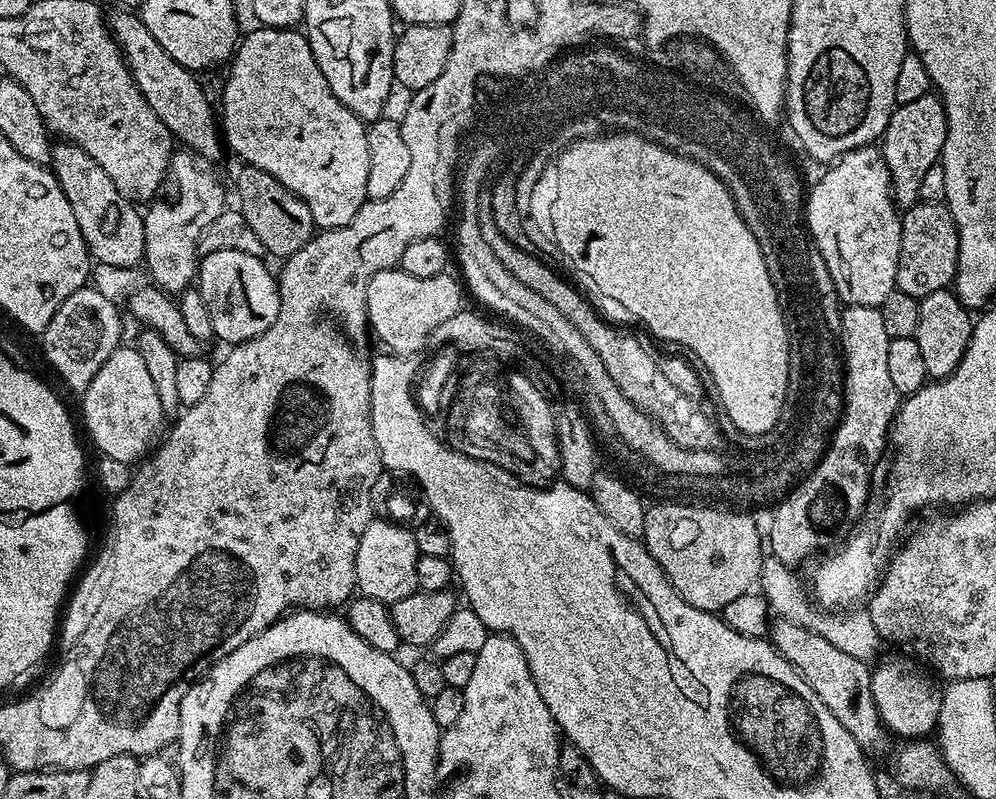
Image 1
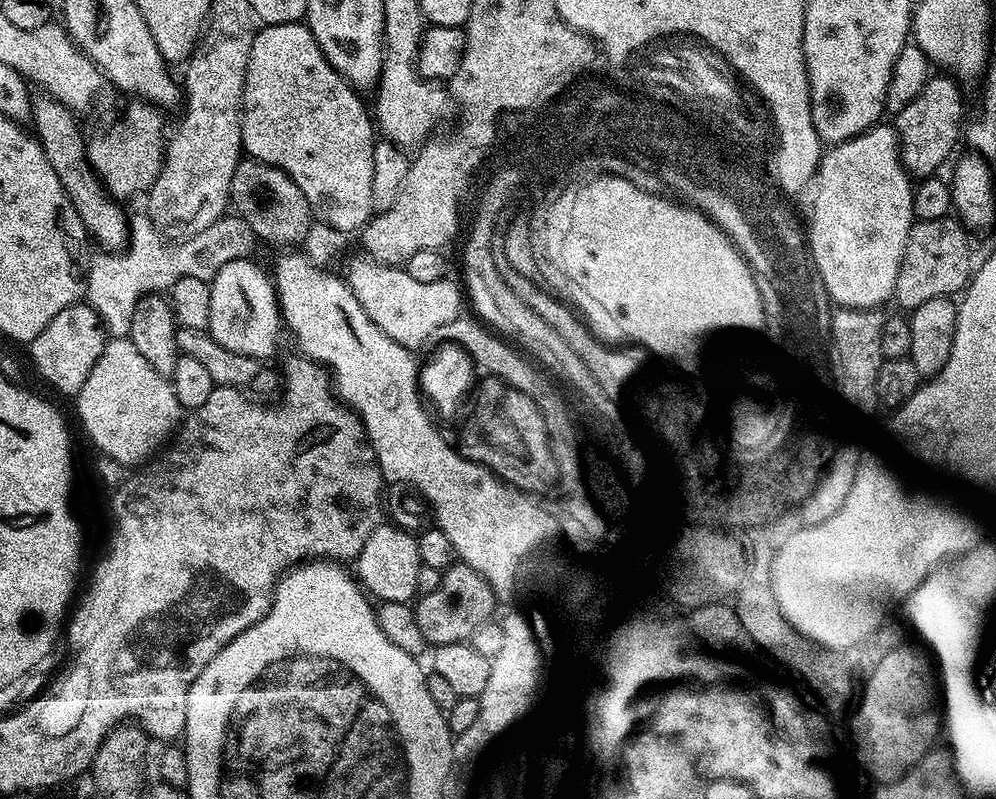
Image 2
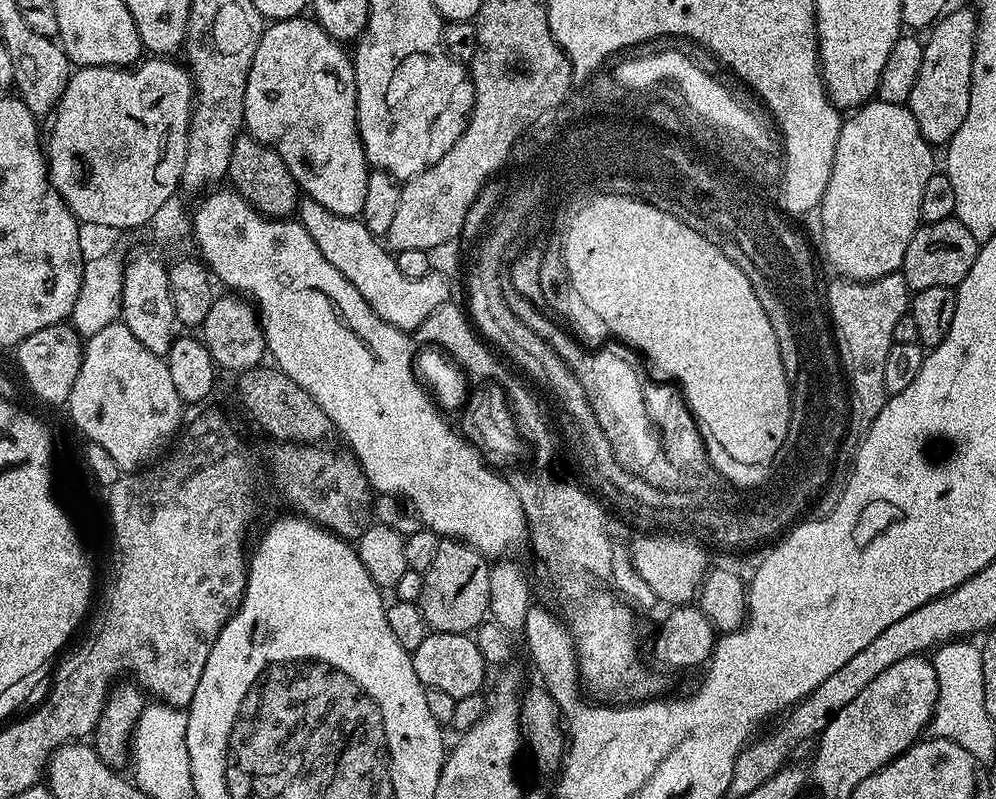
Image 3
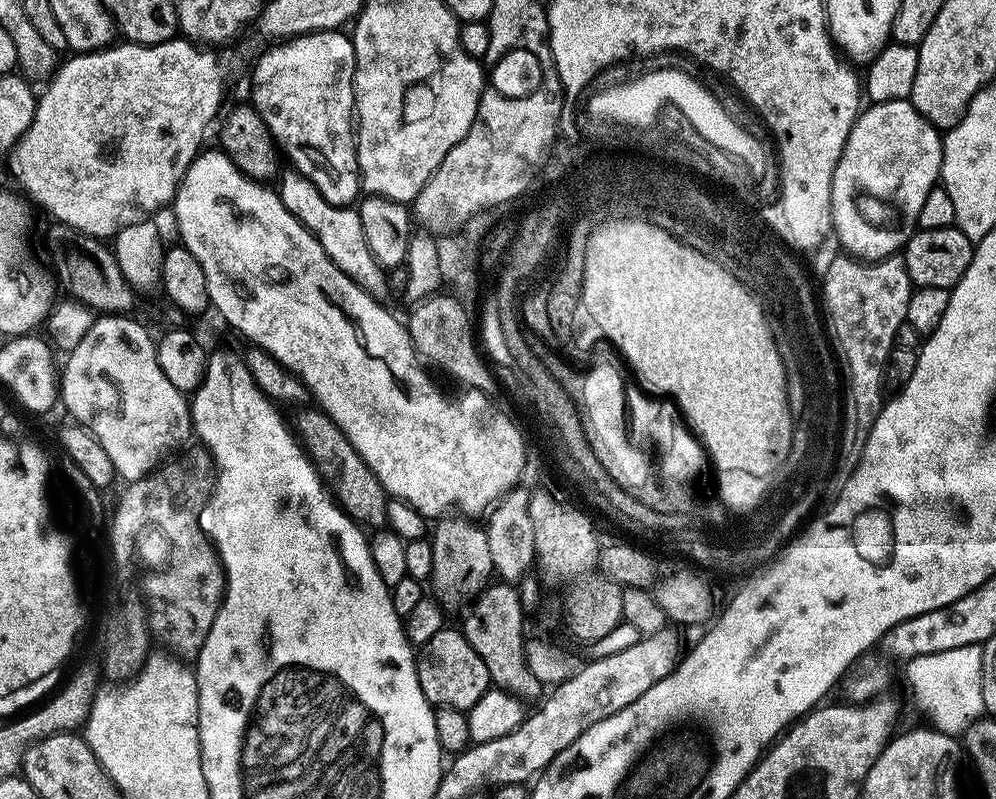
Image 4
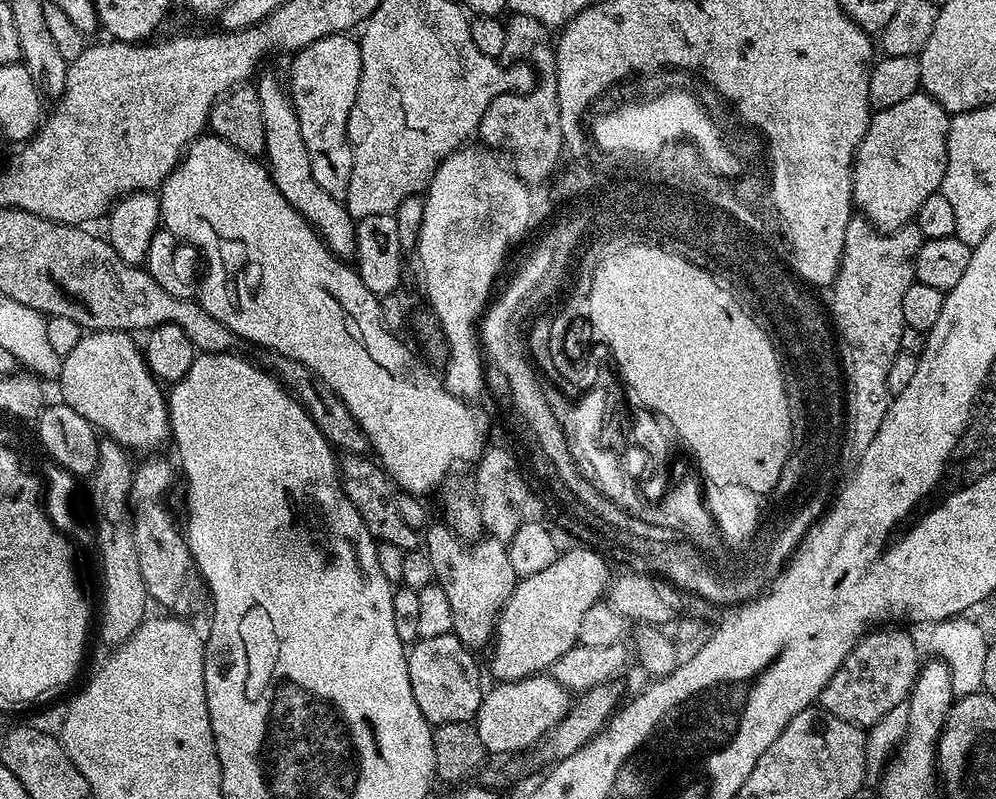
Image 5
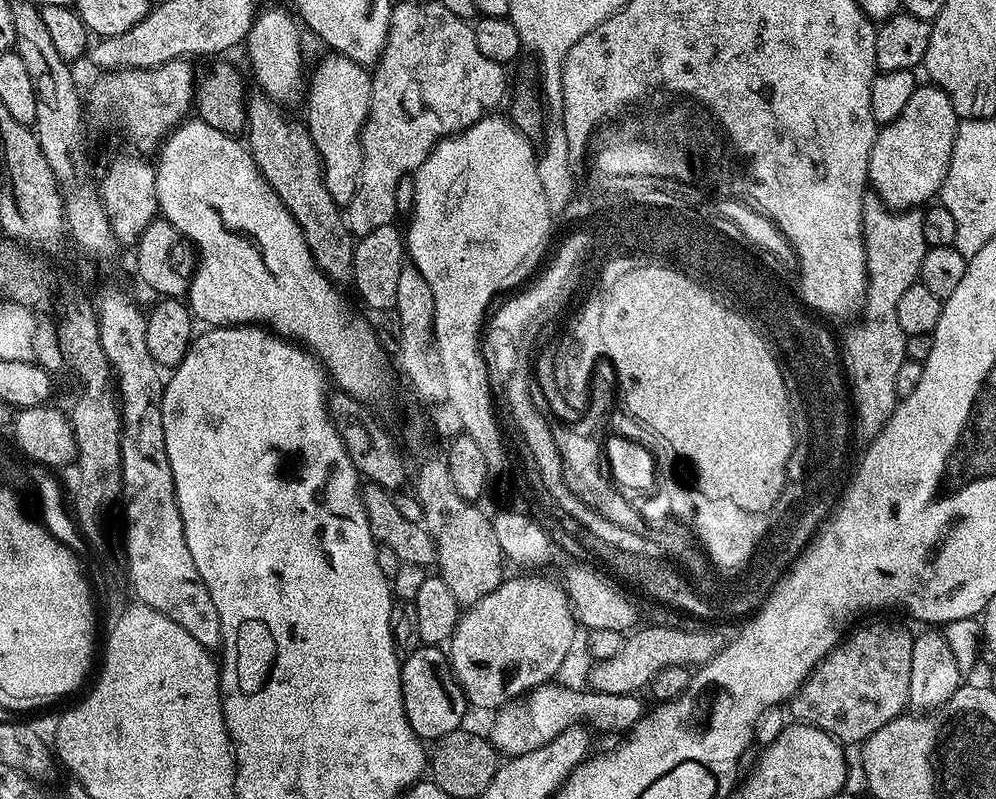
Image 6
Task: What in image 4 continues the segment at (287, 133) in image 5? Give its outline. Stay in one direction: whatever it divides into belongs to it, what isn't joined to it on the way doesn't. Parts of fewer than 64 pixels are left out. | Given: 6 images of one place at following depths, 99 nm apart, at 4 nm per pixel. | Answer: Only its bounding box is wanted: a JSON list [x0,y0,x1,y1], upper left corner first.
[278,168,390,299]

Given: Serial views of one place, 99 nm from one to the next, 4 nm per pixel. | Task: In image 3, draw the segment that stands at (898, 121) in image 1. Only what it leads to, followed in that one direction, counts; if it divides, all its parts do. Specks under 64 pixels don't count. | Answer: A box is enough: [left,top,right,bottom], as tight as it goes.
[906,8,977,146]

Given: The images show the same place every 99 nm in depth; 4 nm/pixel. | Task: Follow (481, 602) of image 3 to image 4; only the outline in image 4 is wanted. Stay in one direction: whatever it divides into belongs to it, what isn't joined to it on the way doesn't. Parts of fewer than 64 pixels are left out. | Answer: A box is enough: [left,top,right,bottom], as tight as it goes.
[430,514,494,609]

